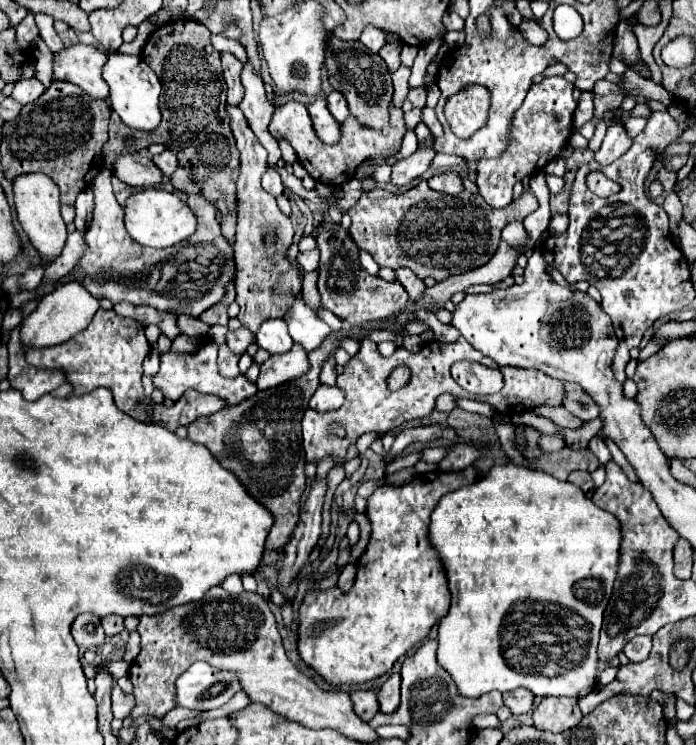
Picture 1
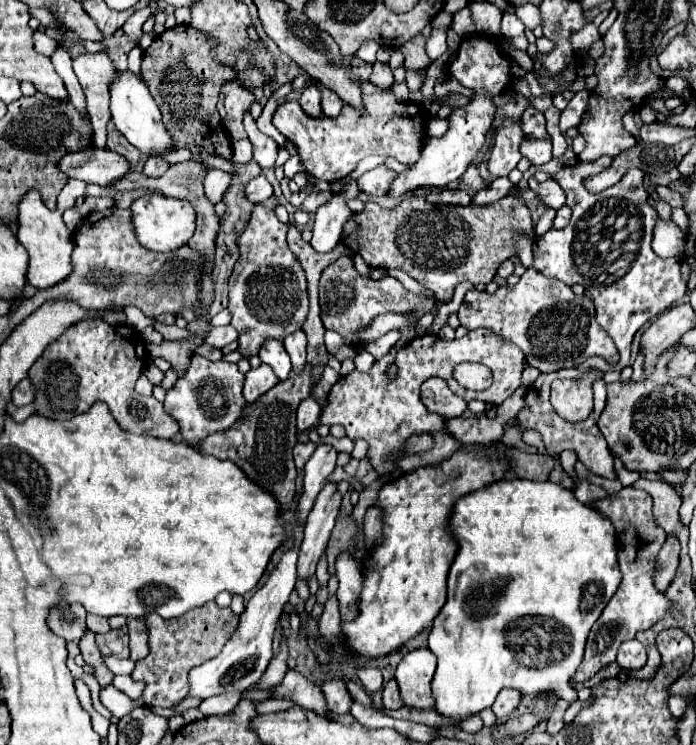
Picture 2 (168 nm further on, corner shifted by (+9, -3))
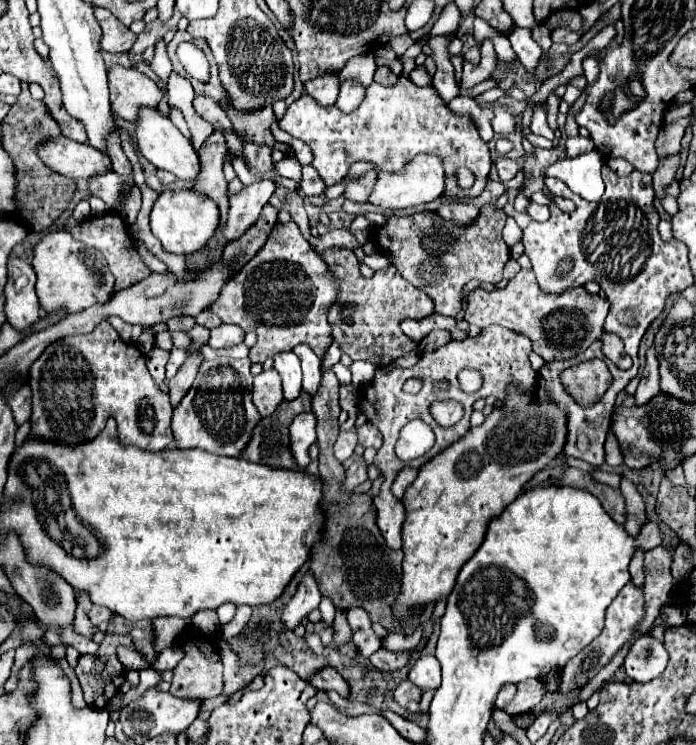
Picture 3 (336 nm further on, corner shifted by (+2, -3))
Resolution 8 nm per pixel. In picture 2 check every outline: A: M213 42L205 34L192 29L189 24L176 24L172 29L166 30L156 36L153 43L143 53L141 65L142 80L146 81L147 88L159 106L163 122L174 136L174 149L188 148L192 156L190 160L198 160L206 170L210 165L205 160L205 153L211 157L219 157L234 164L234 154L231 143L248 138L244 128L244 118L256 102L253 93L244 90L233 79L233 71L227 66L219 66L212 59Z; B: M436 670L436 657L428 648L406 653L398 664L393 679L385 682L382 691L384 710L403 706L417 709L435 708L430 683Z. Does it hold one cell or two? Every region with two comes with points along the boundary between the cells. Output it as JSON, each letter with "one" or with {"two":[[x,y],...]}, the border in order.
{"A":{"two":[[232,80],[229,80],[221,88],[215,105],[220,125],[231,142]]},"B":{"two":[[394,677],[399,691],[404,705]]}}

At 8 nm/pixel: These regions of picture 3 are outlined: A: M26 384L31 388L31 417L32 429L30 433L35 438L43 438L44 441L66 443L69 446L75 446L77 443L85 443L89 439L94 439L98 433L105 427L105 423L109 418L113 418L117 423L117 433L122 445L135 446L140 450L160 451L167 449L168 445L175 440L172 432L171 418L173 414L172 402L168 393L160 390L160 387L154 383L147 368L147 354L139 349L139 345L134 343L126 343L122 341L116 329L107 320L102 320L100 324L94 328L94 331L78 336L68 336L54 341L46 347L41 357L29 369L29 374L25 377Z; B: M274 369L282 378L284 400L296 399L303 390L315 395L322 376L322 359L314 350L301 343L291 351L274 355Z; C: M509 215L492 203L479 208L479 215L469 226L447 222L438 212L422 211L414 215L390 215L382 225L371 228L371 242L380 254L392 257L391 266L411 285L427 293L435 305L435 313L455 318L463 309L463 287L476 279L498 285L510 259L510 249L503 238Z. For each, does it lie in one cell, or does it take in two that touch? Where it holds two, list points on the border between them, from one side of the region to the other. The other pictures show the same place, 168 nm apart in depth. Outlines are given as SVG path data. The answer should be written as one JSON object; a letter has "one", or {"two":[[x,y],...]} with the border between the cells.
{"A":"one","B":{"two":[[292,350],[300,363],[302,371],[301,387],[303,389]]},"C":"one"}

